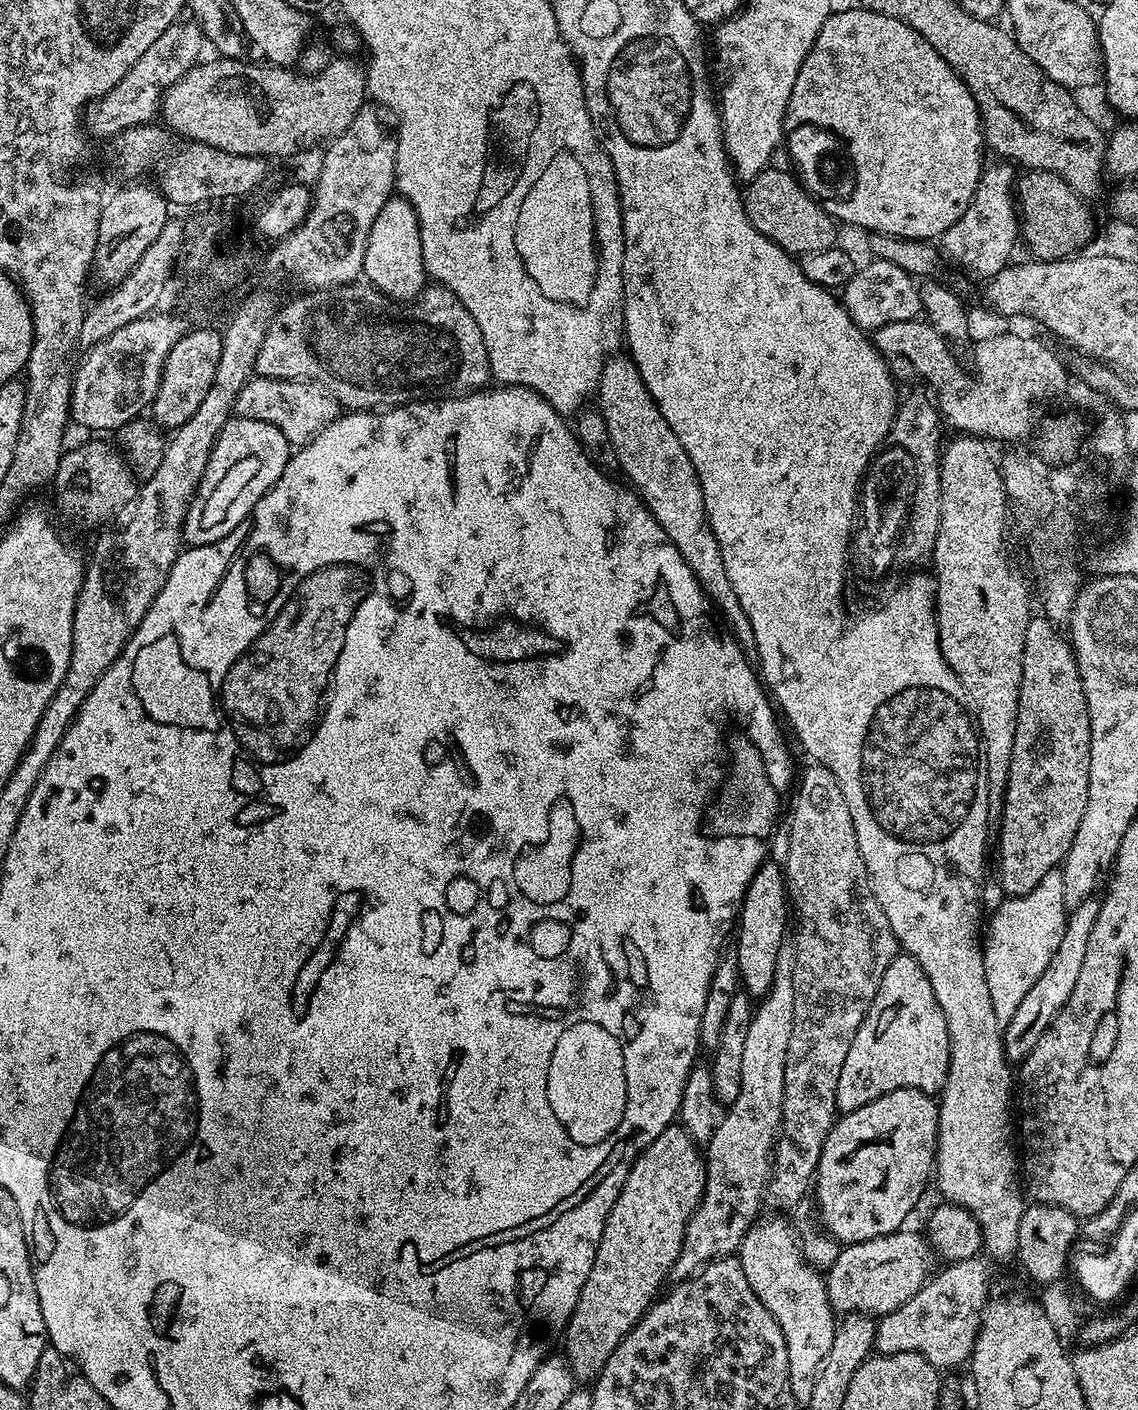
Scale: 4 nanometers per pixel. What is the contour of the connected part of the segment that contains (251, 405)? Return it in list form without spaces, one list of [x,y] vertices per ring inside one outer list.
[[[253,375],[238,392],[234,412],[242,418],[270,422],[270,426],[282,430],[289,445],[303,446],[310,443],[327,424],[333,424],[336,417],[341,415],[342,408],[334,397],[309,381],[271,380],[265,376]]]

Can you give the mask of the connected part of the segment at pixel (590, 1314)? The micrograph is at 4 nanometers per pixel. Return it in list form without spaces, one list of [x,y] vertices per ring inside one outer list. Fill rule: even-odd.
[[[681,1126],[670,1127],[658,1134],[658,1138],[654,1138],[654,1142],[650,1142],[650,1146],[646,1146],[632,1163],[630,1174],[606,1218],[590,1278],[586,1278],[586,1286],[582,1286],[582,1294],[574,1306],[572,1316],[568,1319],[568,1327],[562,1336],[562,1352],[577,1381],[595,1381],[606,1366],[610,1354],[614,1354],[617,1346],[624,1341],[624,1335],[643,1318],[644,1313],[661,1295],[665,1287],[664,1279],[667,1281],[671,1277],[674,1262],[678,1262],[688,1219],[704,1196],[705,1163],[701,1149]]]

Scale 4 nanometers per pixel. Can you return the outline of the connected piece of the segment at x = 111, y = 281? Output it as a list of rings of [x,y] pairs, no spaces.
[[[128,182],[123,186],[125,188],[114,193],[109,200],[107,197],[100,205],[98,242],[94,246],[91,275],[95,283],[97,280],[107,286],[118,285],[127,278],[142,254],[149,250],[151,243],[170,222],[170,205],[159,188],[148,182]]]

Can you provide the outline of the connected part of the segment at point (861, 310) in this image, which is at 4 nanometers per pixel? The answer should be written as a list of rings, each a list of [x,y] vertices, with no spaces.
[[[872,258],[861,263],[842,287],[844,308],[850,318],[854,318],[856,325],[865,330],[890,326],[890,322],[915,320],[922,312],[917,285],[912,273],[902,270],[902,266]]]

